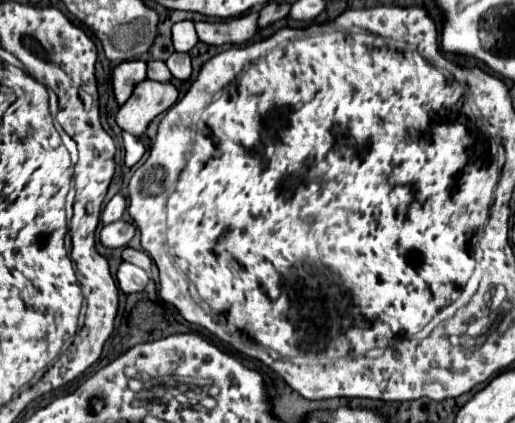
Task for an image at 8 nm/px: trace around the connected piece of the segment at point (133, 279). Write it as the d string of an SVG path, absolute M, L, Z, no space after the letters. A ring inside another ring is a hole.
M123 262L117 272L117 282L125 294L131 294L131 292L141 292L147 286L149 276L145 270L137 268L135 264Z

